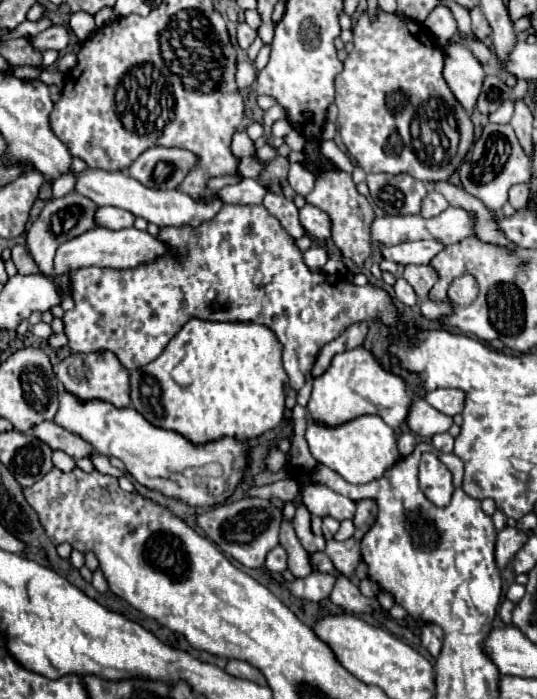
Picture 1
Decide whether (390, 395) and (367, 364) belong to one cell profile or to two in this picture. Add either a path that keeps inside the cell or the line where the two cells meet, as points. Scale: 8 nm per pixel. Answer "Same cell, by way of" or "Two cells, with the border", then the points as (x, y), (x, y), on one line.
Same cell, by way of (386, 398)

